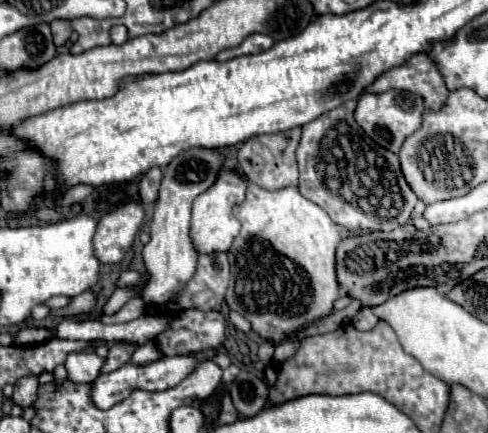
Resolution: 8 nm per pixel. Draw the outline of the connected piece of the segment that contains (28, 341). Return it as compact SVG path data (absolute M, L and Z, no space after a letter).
M24 327L16 331L18 345L36 345L36 343L44 343L50 337L52 337L50 329L44 329L44 327Z

